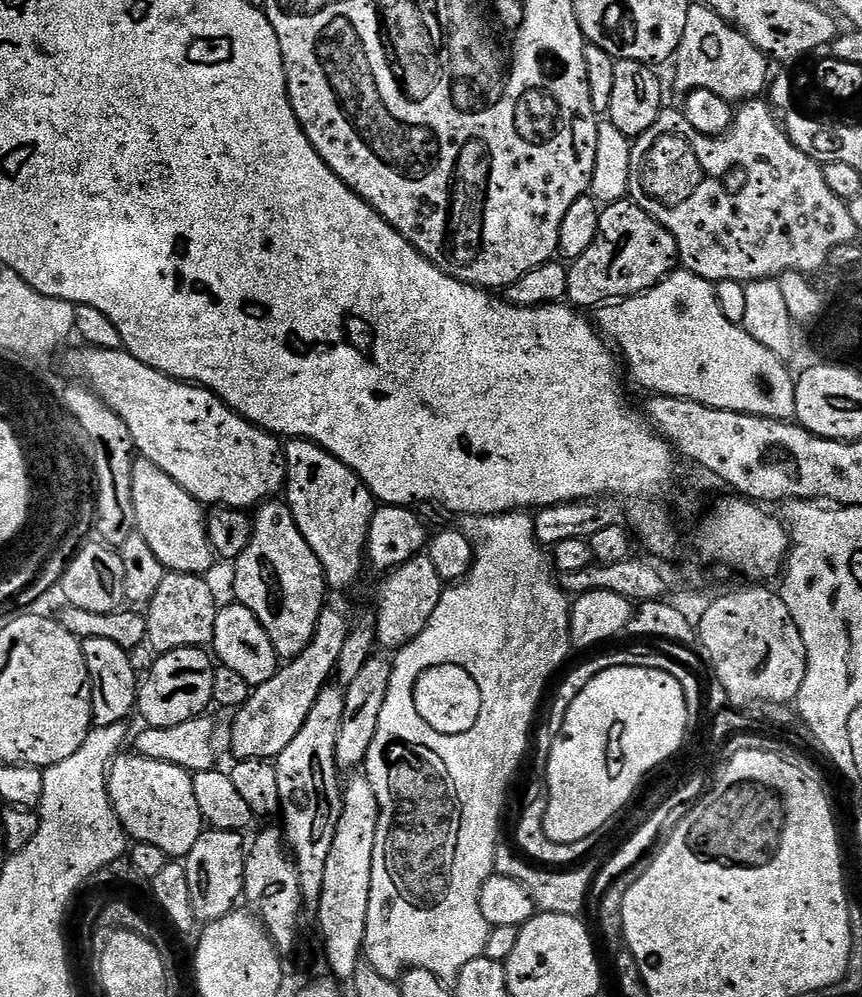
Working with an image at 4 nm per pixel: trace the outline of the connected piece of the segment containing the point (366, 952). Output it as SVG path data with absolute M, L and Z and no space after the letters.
M523 511L505 512L499 516L464 516L462 530L472 542L474 555L472 566L463 580L445 587L440 594L438 606L428 625L412 642L395 653L392 664L390 686L386 690L386 702L382 702L382 714L378 714L378 730L374 730L374 742L370 742L368 756L362 765L370 786L374 788L374 798L378 798L378 830L374 838L374 858L372 859L372 881L370 882L370 910L366 914L366 934L364 935L363 959L390 981L399 981L410 968L430 970L439 980L455 981L462 966L474 958L484 955L486 938L490 926L482 918L480 891L496 867L496 846L500 836L500 811L504 808L504 795L512 775L524 760L528 748L528 735L532 732L532 719L536 707L544 696L548 679L556 668L565 667L564 659L570 653L570 614L572 606L569 593L560 587L553 573L540 568L541 545L536 542L533 517Z

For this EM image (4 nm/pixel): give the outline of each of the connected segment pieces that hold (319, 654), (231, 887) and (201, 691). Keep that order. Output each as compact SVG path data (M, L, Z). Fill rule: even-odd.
M336 600L325 603L316 633L306 650L277 668L270 682L255 685L252 697L241 708L235 709L233 715L236 717L232 720L232 752L236 760L272 760L290 746L298 730L302 730L302 722L306 722L318 694L329 687L333 679L338 654L342 654L349 627L347 602Z
M206 830L194 842L194 850L183 861L186 882L190 885L190 906L194 906L197 921L217 920L230 914L244 895L244 861L246 840L238 832Z
M179 648L161 652L155 657L148 677L138 684L136 706L138 716L149 728L178 726L178 722L192 720L212 704L214 690L214 660L204 648Z

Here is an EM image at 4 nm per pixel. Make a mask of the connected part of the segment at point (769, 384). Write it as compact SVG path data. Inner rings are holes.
M673 270L650 290L597 307L594 323L609 341L615 344L616 340L615 347L626 365L627 375L629 372L645 388L645 393L677 396L702 406L765 416L771 420L791 421L795 417L796 381L793 373L788 373L789 365L761 342L756 342L744 327L730 322L722 314L712 281L698 278L698 274Z

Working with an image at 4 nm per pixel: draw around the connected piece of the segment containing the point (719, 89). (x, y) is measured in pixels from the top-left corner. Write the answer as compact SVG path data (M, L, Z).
M702 2L689 3L686 30L674 57L675 64L676 88L680 94L710 90L710 94L718 94L718 98L743 102L759 97L770 84L769 57L758 50L758 46L754 46L750 38L743 36Z

